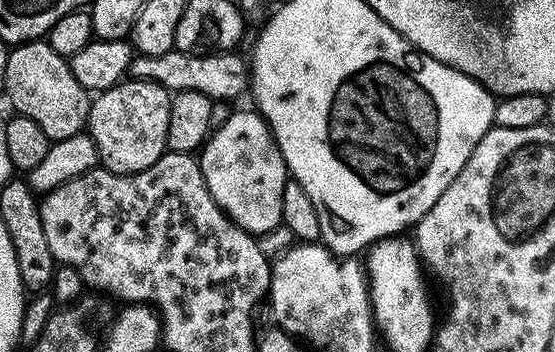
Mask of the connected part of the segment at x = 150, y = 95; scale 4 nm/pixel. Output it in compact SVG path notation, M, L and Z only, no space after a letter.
M124 80L111 90L104 90L91 103L87 130L99 149L102 169L110 174L144 174L168 153L171 123L170 89L157 82Z

